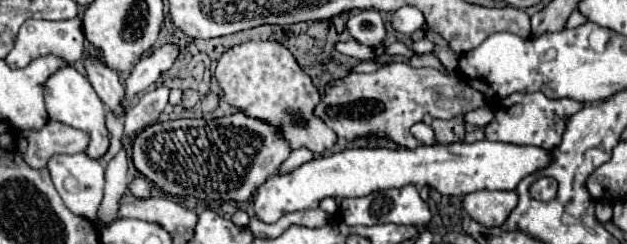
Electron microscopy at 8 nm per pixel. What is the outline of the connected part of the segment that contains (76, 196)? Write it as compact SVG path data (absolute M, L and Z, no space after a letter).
M76 153L76 155L56 155L48 161L48 171L52 175L52 181L56 185L56 191L60 193L62 201L66 207L90 221L96 219L98 205L102 201L102 189L104 189L104 167L90 159L86 153Z

